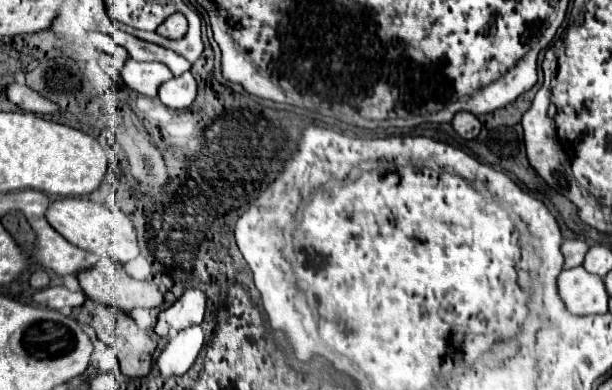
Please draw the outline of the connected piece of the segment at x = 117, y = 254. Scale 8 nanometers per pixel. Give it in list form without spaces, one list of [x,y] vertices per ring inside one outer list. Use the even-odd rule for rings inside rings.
[[[81,197],[57,199],[49,205],[45,219],[69,243],[73,243],[85,251],[91,251],[97,255],[109,255],[113,259],[119,259],[121,263],[127,263],[139,255],[133,223],[119,207],[115,207],[111,211],[111,209],[105,209],[103,205],[97,205],[97,203],[93,203],[89,199],[81,199]]]

